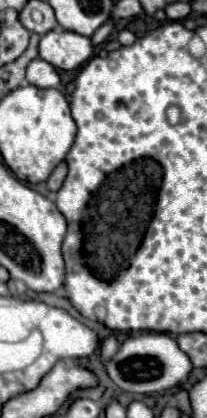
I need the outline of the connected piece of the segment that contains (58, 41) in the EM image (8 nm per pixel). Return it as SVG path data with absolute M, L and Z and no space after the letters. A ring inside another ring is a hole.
M52 30L40 40L40 58L60 70L76 70L84 62L88 62L92 54L92 40L76 32Z

